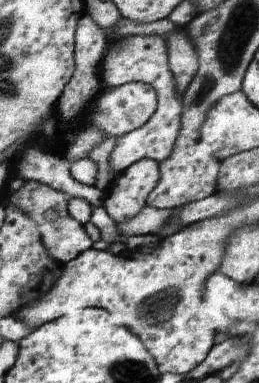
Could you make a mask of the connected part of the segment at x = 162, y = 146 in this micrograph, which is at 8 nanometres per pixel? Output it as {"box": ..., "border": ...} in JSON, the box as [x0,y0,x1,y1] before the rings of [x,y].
{"box":[102,35,183,174],"border":[[[134,35],[116,38],[107,45],[107,52],[102,63],[102,79],[107,87],[115,88],[130,82],[144,82],[145,84],[151,85],[157,93],[157,108],[153,116],[142,127],[136,128],[123,136],[119,136],[115,141],[114,147],[109,155],[108,165],[111,171],[116,174],[119,174],[123,169],[126,169],[139,159],[151,159],[155,164],[159,164],[172,155],[172,150],[174,149],[175,141],[181,128],[183,93],[181,95],[175,86],[173,73],[169,68],[168,50],[165,39],[156,35]]]}

